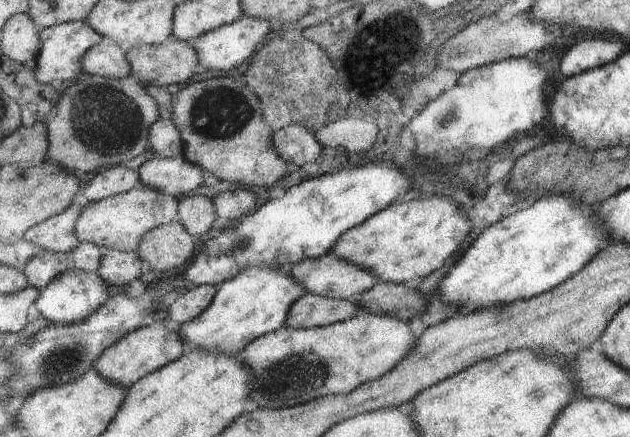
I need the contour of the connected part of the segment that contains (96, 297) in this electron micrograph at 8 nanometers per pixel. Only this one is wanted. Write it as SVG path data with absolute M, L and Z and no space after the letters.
M81 269L68 270L51 281L46 287L40 289L40 295L35 306L41 316L53 325L83 322L109 302L111 297L109 296L108 285L98 272L92 273Z

